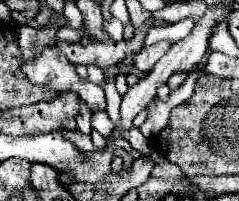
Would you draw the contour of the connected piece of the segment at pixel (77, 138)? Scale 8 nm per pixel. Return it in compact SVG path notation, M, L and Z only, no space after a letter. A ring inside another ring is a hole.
M62 130L62 132L64 132L64 136L66 136L68 140L72 140L80 150L84 150L84 152L96 152L96 148L92 146L90 136L84 136L84 134L80 134L80 132L68 132L68 130Z

